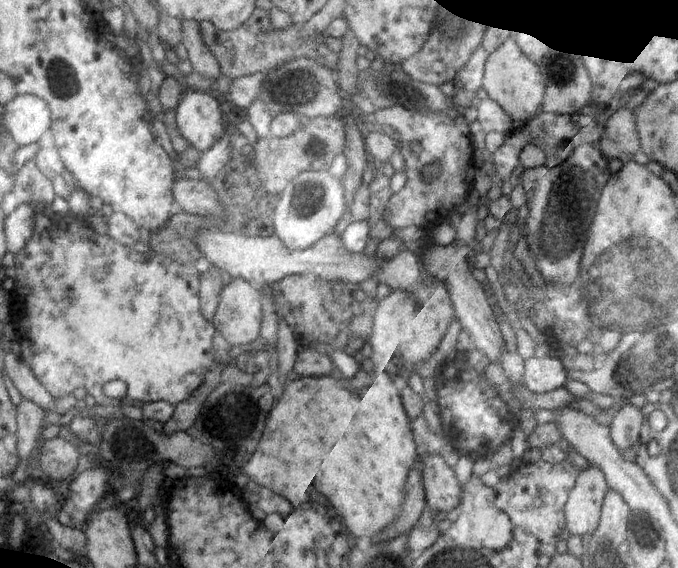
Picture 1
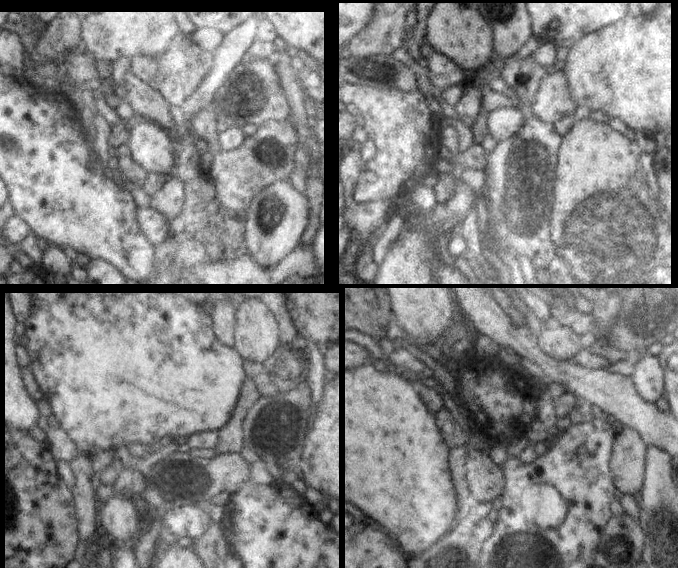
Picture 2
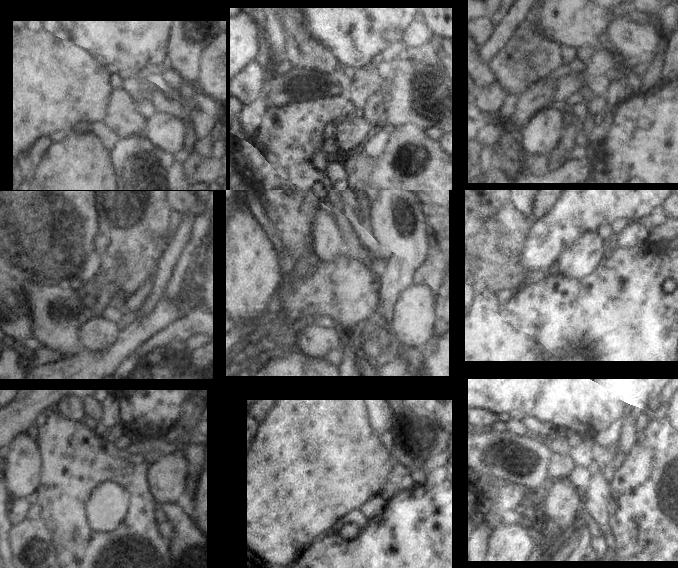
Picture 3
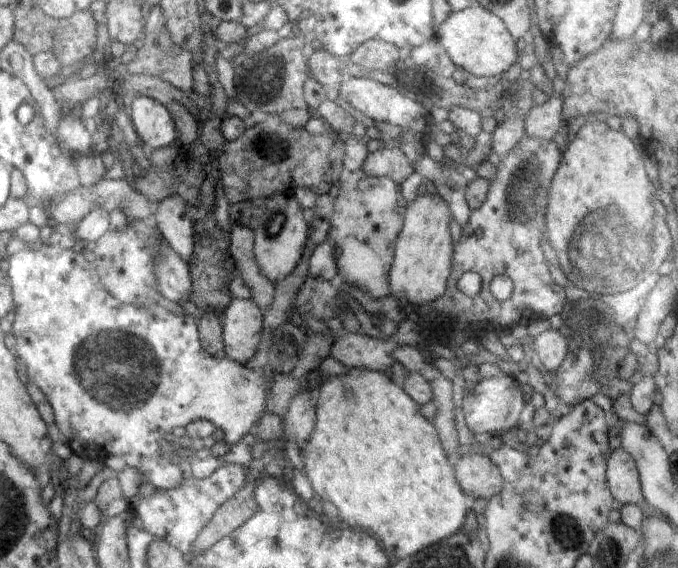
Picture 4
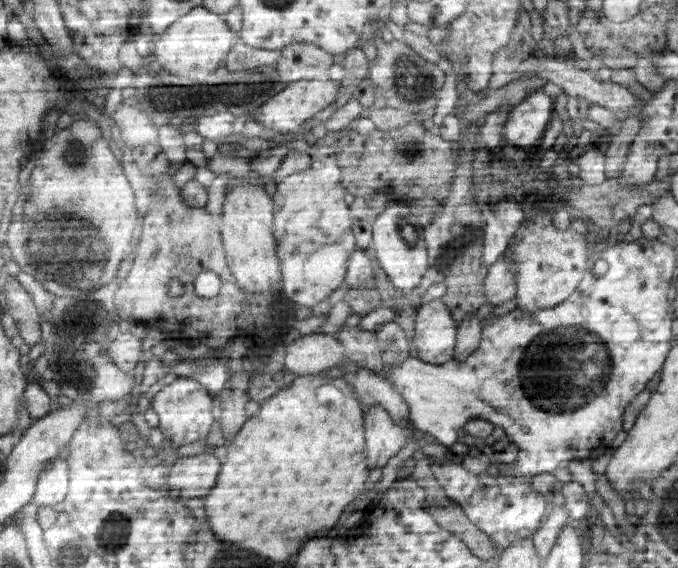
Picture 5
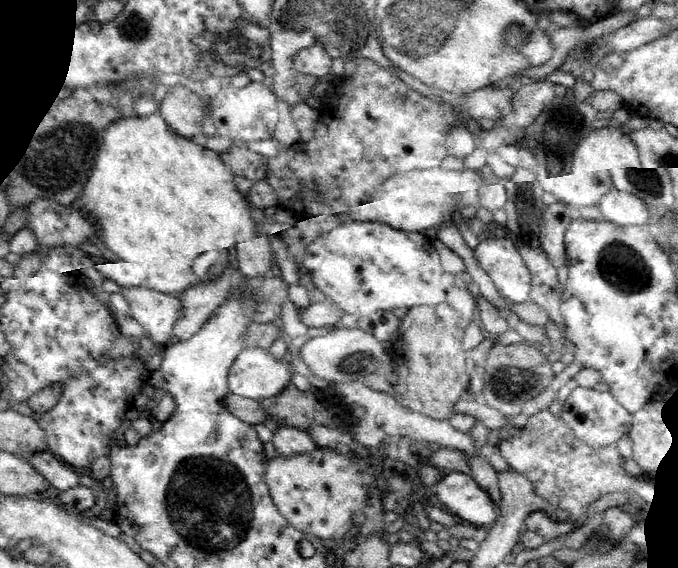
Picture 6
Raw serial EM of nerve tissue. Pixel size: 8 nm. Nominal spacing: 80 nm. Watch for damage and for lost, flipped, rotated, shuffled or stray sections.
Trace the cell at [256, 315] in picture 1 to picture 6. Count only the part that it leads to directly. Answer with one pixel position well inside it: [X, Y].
[254, 375]

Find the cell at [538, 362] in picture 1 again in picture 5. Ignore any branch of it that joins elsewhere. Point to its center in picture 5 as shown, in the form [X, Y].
[124, 351]

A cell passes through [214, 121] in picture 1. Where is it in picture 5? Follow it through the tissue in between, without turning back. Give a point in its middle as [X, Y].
[526, 123]

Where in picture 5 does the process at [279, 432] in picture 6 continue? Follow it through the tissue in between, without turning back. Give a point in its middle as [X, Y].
[497, 287]

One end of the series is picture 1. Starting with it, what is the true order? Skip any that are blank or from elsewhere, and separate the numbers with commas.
1, 2, 3, 4, 5, 6

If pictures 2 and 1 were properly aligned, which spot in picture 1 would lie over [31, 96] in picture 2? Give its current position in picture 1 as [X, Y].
[92, 36]

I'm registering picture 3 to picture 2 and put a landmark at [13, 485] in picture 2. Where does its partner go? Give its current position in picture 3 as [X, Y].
[671, 462]

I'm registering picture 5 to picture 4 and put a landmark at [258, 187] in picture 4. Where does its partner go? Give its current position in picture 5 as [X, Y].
[419, 187]

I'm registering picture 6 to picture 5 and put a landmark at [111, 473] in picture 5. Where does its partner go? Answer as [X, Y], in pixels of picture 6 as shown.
[195, 33]

